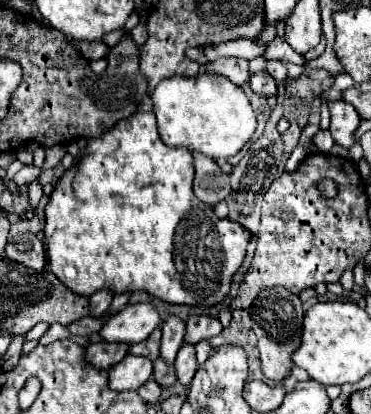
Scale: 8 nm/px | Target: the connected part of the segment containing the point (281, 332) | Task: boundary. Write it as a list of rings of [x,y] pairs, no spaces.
[[[267,287],[263,289],[253,307],[249,309],[253,319],[253,333],[257,337],[257,349],[261,355],[263,373],[273,381],[283,381],[291,375],[293,369],[293,353],[299,349],[303,335],[303,305],[297,295],[287,291],[285,287]]]

